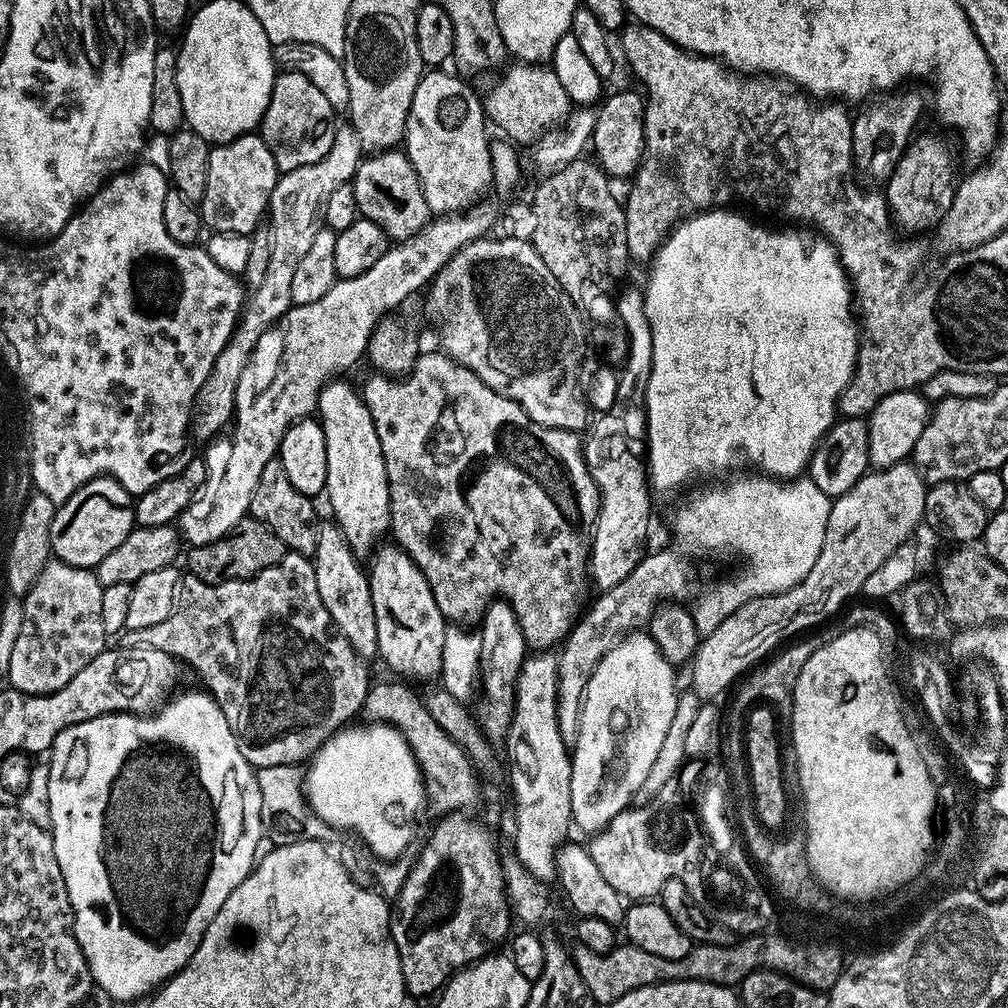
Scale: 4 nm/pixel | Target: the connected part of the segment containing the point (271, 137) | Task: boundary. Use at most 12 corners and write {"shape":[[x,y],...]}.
{"shape":[[303,74],[276,77],[258,135],[281,173],[326,158],[337,109]]}

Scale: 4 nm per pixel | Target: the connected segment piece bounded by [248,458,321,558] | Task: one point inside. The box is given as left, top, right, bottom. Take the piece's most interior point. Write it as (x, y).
(287, 512)

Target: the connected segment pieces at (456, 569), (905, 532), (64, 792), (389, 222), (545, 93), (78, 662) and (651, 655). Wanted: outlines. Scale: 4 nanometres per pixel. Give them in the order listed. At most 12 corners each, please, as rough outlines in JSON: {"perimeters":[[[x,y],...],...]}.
{"perimeters":[[[443,351],[362,395],[445,621],[581,611],[581,437]],[[901,462],[832,501],[804,581],[746,602],[690,661],[720,698],[779,640],[823,625],[924,519]],[[219,706],[63,728],[50,831],[95,987],[183,970],[254,867]],[[403,151],[365,155],[350,185],[359,215],[389,241],[430,213]],[[512,62],[482,103],[531,146],[574,105],[551,67]],[[55,558],[22,598],[6,675],[62,690],[106,647],[104,587]],[[644,630],[586,686],[572,818],[599,832],[637,799],[678,706]]]}

